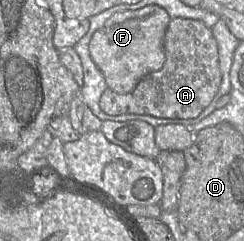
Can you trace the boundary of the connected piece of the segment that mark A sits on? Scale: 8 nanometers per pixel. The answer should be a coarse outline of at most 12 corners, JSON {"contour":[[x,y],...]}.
{"contour":[[171,18],[163,67],[128,94],[107,115],[193,119],[221,83],[202,21]]}

